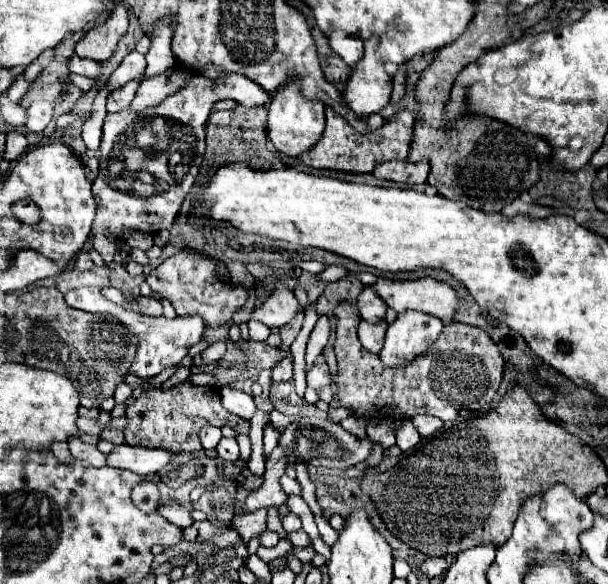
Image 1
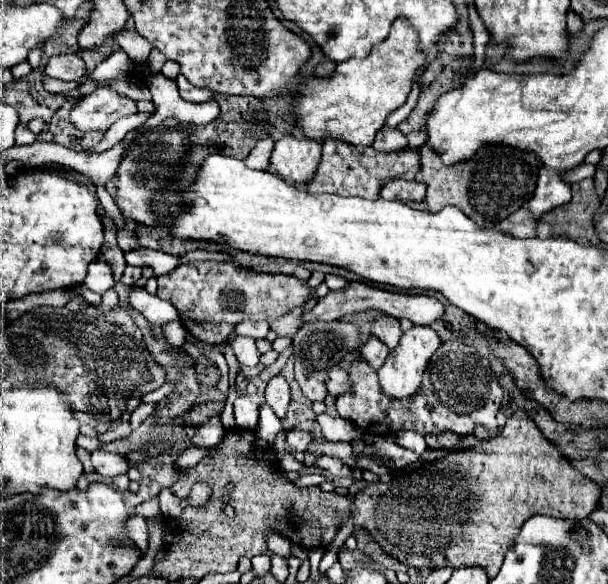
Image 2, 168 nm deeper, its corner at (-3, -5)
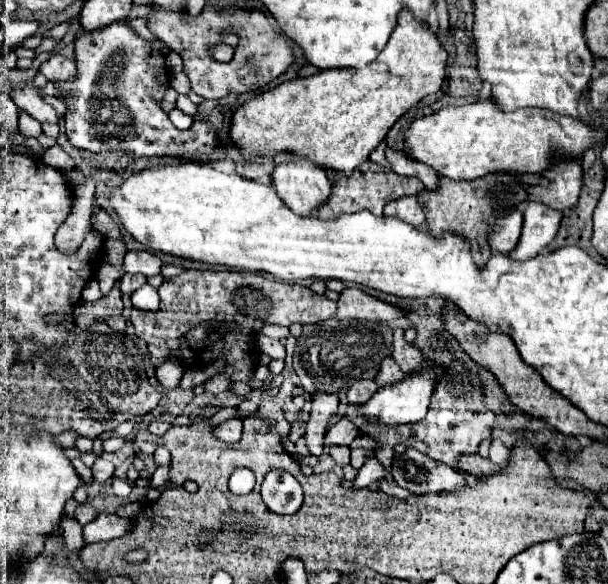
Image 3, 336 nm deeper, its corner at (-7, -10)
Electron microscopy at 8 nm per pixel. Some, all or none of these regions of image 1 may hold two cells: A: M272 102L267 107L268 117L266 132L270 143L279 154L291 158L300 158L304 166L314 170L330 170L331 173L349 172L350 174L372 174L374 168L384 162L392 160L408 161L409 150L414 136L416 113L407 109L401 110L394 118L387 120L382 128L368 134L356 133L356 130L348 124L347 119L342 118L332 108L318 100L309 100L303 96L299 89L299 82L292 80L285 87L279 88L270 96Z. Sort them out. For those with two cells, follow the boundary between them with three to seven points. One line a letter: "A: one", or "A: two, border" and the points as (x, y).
A: two, border (325, 107), (324, 126), (319, 140), (298, 156)

